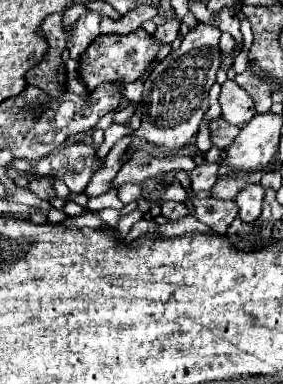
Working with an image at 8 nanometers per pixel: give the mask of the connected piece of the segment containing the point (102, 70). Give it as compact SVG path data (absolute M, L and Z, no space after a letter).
M143 28L129 34L101 34L79 58L79 80L89 90L95 90L105 82L111 84L135 82L141 76L141 72L151 64L151 60L157 56L159 48L161 48L159 40L147 34Z

